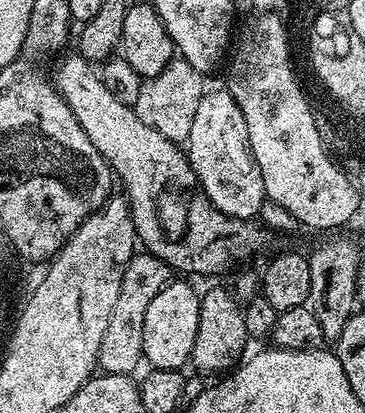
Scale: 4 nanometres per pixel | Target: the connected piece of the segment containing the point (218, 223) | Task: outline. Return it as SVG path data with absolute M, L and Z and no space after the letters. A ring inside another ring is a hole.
M76 52L67 53L60 59L62 60L55 66L54 72L51 72L50 78L56 91L70 106L71 113L86 132L87 138L102 154L103 160L112 169L119 183L121 180L124 184L123 191L135 224L136 237L145 251L165 260L173 271L191 276L190 274L214 274L232 260L246 258L261 248L265 236L263 229L253 221L234 219L222 214L209 203L207 196L197 192L196 175L185 151L172 140L163 138L158 130L154 130L141 119L131 105L111 97L110 90L101 82L100 75L91 61Z

